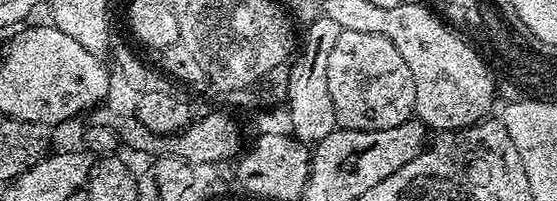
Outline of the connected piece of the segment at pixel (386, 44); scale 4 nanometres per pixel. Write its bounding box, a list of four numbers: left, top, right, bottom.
[327,31,417,130]

